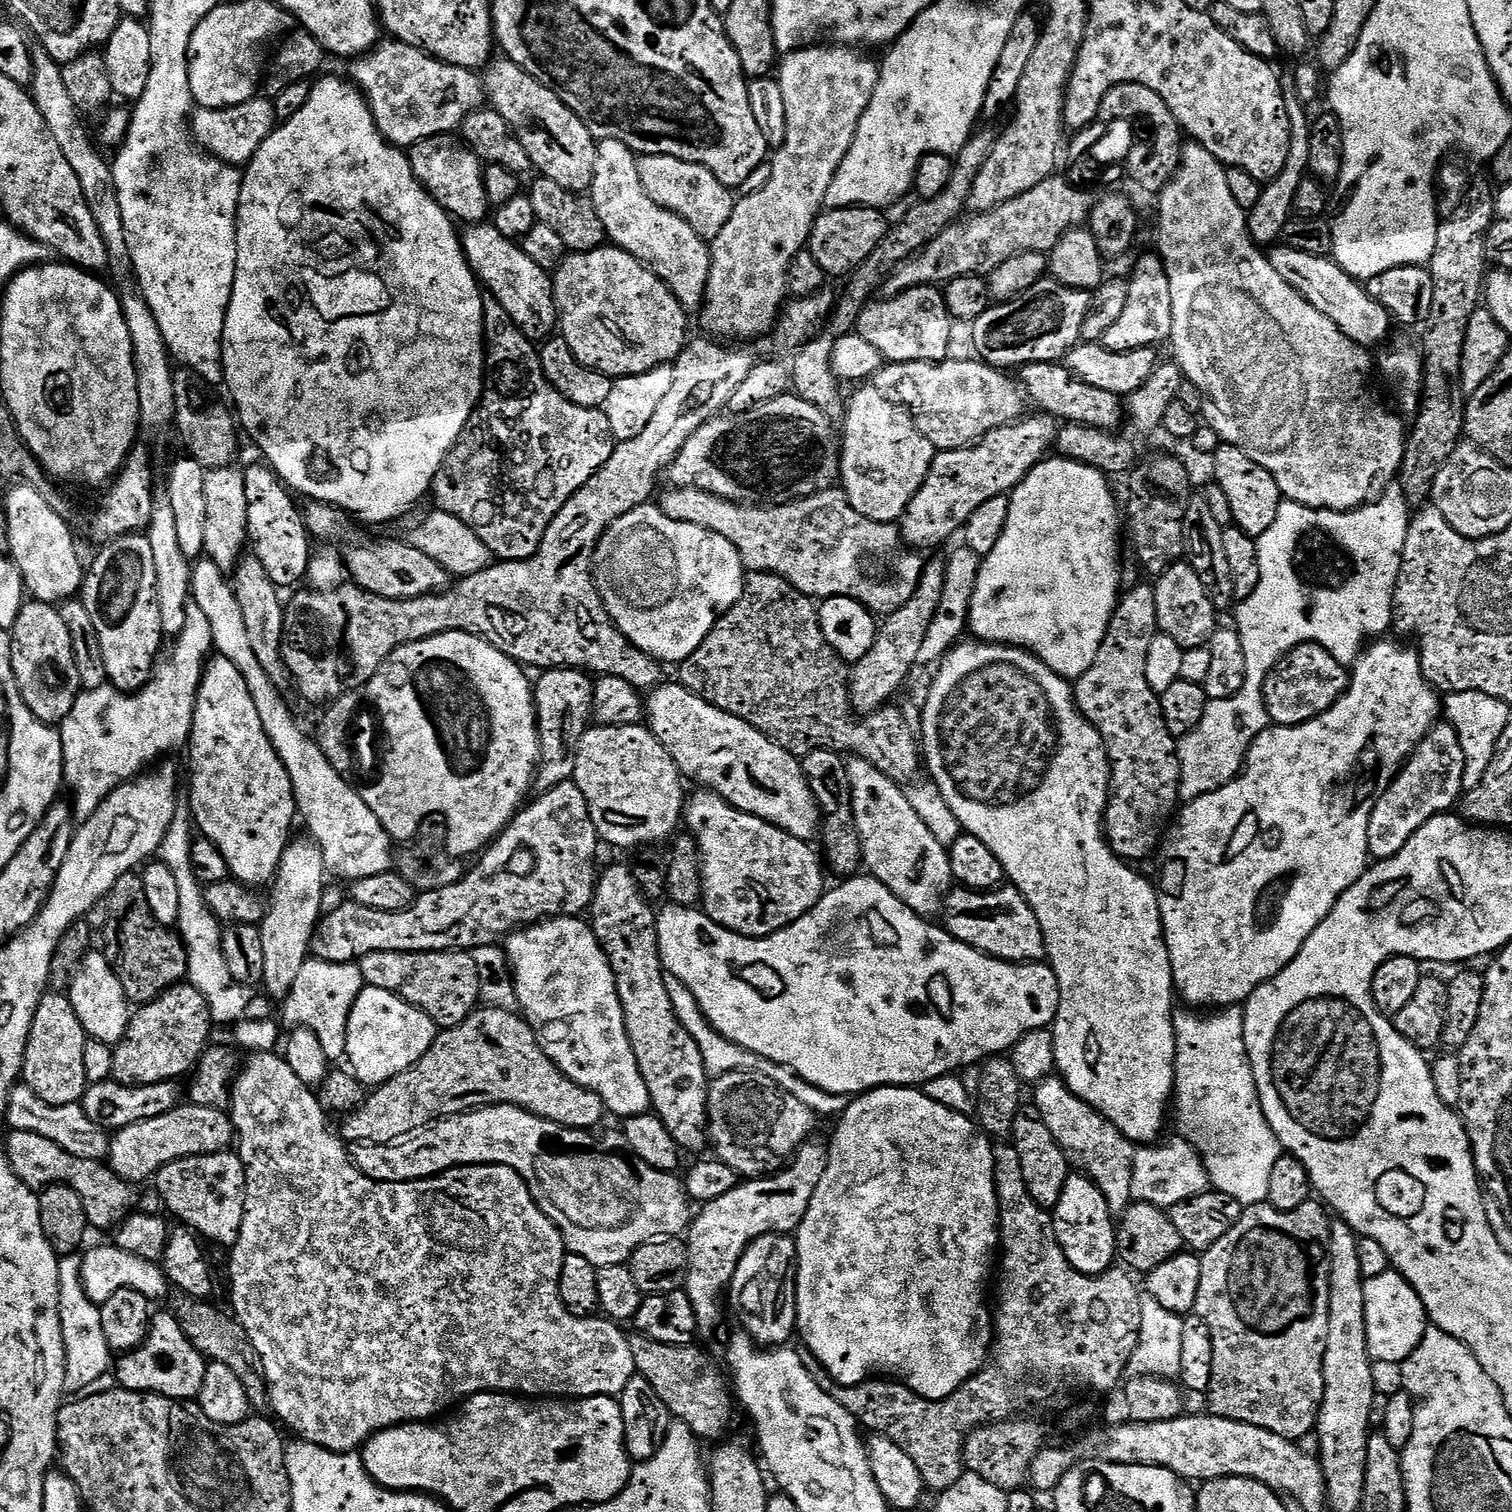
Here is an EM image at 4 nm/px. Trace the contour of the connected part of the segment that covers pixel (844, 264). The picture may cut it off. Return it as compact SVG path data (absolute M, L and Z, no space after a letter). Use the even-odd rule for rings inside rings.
M863 206L828 208L821 211L820 215L816 217L816 224L812 228L811 236L808 237L807 247L829 277L844 275L847 277L849 274L855 273L856 268L862 266L862 262L866 262L866 258L870 258L870 254L874 254L874 246L878 246L878 242L882 242L882 238L888 232L890 220L887 220L884 215L885 213L879 208L866 208Z

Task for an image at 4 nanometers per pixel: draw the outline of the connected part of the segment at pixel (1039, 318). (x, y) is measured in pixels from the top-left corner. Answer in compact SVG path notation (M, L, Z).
M1043 278L1032 288L1026 289L1020 296L1014 297L1012 300L1005 300L1003 302L993 303L989 308L983 312L976 320L971 321L970 328L972 328L972 344L976 347L975 355L983 360L985 364L991 364L992 367L1001 370L1019 370L1025 364L1037 364L1038 362L1060 362L1067 357L1069 350L1081 343L1080 335L1082 334L1082 326L1086 322L1088 312L1092 309L1093 293L1091 291L1084 291L1080 288L1072 288L1070 285L1064 285L1062 282L1053 278Z

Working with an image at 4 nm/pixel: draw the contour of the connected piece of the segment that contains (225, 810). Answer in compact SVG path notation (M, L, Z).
M217 655L215 658L207 661L204 669L204 679L200 683L200 692L196 696L196 717L192 719L192 734L190 737L190 749L192 748L192 800L196 805L192 812L196 815L196 824L201 828L203 839L212 840L218 846L225 858L227 858L231 875L243 885L255 886L254 884L264 884L277 875L280 859L285 848L290 843L292 832L292 819L297 819L298 809L296 807L296 795L292 792L292 783L288 777L286 766L280 760L276 753L275 746L272 745L272 739L264 729L262 718L260 717L259 707L256 700L250 696L250 690L247 689L246 680L239 672L238 666L232 661L228 661L224 656Z

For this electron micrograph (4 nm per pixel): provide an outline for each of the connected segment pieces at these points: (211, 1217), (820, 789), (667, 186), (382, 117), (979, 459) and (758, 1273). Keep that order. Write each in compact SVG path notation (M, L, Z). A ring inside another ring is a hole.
M235 1151L211 1152L205 1156L188 1156L185 1160L175 1160L157 1172L154 1177L156 1188L164 1199L164 1204L176 1216L181 1216L192 1228L197 1228L204 1236L217 1240L220 1244L235 1244L240 1234L244 1217L244 1191L246 1190L246 1174L244 1161Z
M816 748L802 758L802 767L808 785L812 787L816 802L823 813L822 836L824 832L825 852L823 855L826 857L827 867L829 869L832 867L840 878L851 878L861 871L864 846L860 842L860 830L852 807L852 779L848 773L848 760L833 748Z
M662 154L640 156L637 164L638 176L646 186L646 194L650 194L658 206L681 216L703 240L711 242L718 234L722 234L722 226L730 222L732 212L736 209L737 197L733 189L718 182L709 168Z
M385 43L383 47L371 54L353 59L350 76L372 107L380 133L392 144L408 150L412 145L426 138L455 133L463 125L464 120L485 103L486 89L483 79L473 69L459 68L446 63L445 60L436 60L430 53L409 44L391 43L388 45Z
M1049 414L1025 415L1015 424L1007 424L990 434L986 434L970 448L955 448L949 452L937 451L935 460L932 461L928 477L924 484L908 503L908 511L902 517L902 535L909 545L940 544L952 535L959 533L968 523L970 514L982 506L982 502L990 502L990 498L1011 493L1028 476L1029 470L1034 465L1049 455L1050 449L1055 445L1058 431L1057 417Z
M784 1234L761 1236L748 1249L747 1264L753 1276L740 1292L740 1304L748 1311L748 1328L761 1345L784 1346L789 1343L792 1331L797 1331L796 1280L798 1284L798 1257L795 1239Z

